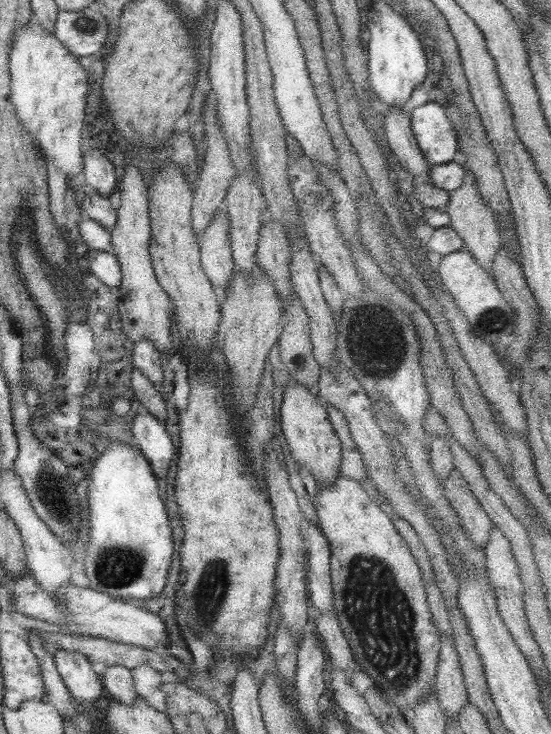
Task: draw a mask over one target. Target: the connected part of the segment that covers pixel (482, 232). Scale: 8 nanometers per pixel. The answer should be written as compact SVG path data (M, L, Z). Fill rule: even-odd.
M464 171L461 186L448 194L448 202L443 210L447 214L449 228L452 228L463 242L461 250L467 251L475 259L475 262L489 273L495 253L500 246L499 228L495 214L483 203L483 196L475 187L475 179L467 171Z

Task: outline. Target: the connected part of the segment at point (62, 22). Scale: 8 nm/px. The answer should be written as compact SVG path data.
M88 7L75 12L59 11L52 32L63 48L75 57L97 52L104 43L106 34L104 16Z

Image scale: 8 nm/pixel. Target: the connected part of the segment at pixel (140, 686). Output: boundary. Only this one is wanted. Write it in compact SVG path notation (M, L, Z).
M145 664L130 669L133 678L133 689L143 700L157 712L165 713L165 695L159 691L161 686L160 673Z

